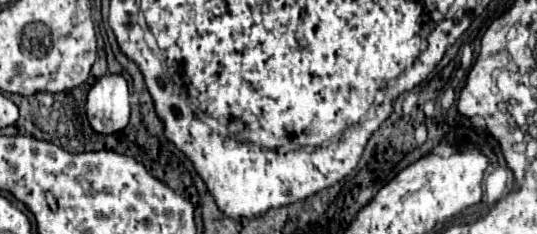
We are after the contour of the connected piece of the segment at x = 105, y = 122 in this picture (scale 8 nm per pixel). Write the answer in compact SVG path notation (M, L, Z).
M104 75L88 91L88 121L96 133L116 133L130 119L130 91L122 75Z

